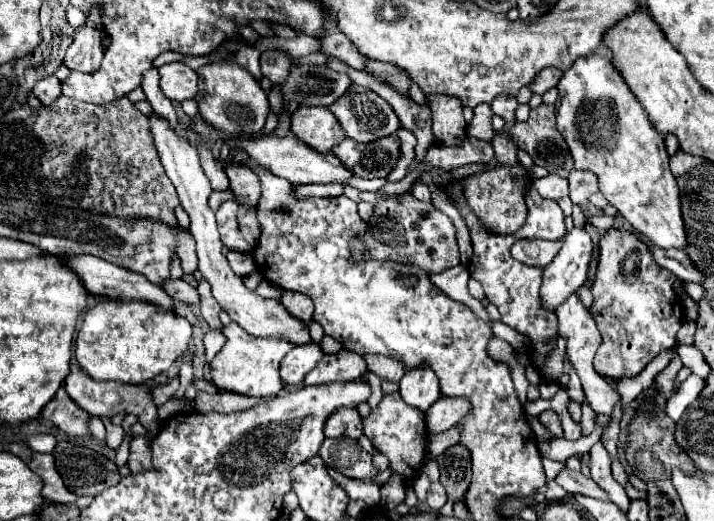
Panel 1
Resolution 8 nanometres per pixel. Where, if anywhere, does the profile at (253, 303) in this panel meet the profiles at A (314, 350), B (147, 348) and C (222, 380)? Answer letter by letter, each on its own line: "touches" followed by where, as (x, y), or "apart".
A: touches (302, 344)
B: apart
C: touches (261, 336)

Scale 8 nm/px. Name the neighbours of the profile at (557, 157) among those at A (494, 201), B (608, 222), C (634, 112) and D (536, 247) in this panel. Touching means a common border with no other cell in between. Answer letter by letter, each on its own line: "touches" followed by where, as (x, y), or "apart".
A: touches (510, 137)
B: apart
C: touches (563, 137)
D: apart

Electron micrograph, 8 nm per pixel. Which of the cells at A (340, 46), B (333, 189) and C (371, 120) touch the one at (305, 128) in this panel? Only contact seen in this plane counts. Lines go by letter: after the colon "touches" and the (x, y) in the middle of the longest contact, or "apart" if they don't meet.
A: apart
B: apart
C: touches (338, 122)

